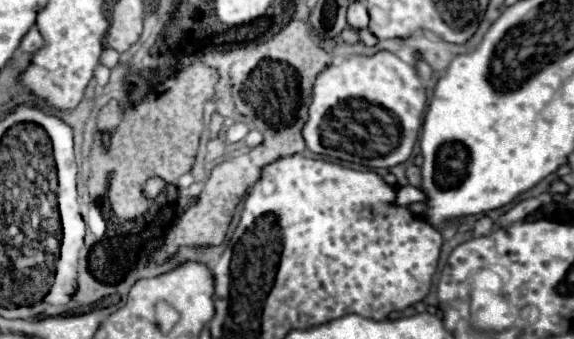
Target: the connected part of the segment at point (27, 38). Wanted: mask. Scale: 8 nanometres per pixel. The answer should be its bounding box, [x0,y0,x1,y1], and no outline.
[19,26,43,52]

